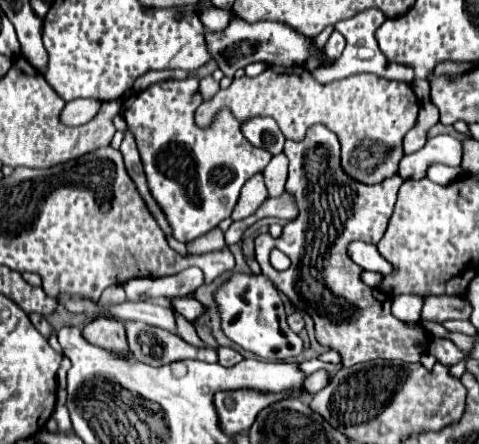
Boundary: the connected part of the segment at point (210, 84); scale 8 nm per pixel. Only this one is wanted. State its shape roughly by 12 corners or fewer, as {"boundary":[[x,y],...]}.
{"boundary":[[213,77],[201,81],[199,91],[203,99],[211,99],[219,91]]}

